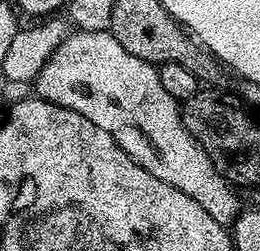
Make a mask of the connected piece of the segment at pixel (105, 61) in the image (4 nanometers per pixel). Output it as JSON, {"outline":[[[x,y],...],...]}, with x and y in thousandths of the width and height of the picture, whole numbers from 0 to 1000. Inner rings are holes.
{"outline":[[[292,116],[273,127],[235,179],[188,223],[181,251],[158,271],[127,323],[131,371],[181,406],[215,406],[223,422],[265,430],[281,446],[312,446],[327,478],[358,478],[373,510],[419,526],[450,578],[485,606],[558,685],[588,685],[604,717],[635,717],[635,733],[665,733],[712,781],[742,781],[835,892],[885,904],[927,849],[908,753],[873,721],[869,701],[827,665],[819,637],[742,558],[742,542],[712,510],[696,414],[619,335],[608,275],[558,239],[527,239],[512,207],[481,207],[465,175],[412,120],[327,124]]]}

